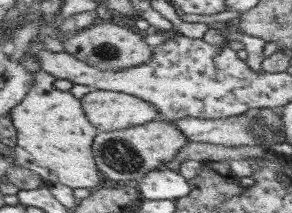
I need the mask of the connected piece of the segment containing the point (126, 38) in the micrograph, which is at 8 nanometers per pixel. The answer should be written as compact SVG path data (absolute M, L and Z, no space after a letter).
M100 22L89 28L80 29L75 35L63 40L63 51L93 67L101 68L101 70L121 70L141 66L141 64L147 63L153 58L153 49L145 43L143 33L139 35L139 33L135 33L135 30L126 29L123 26L119 27L119 24L115 23L105 24Z

